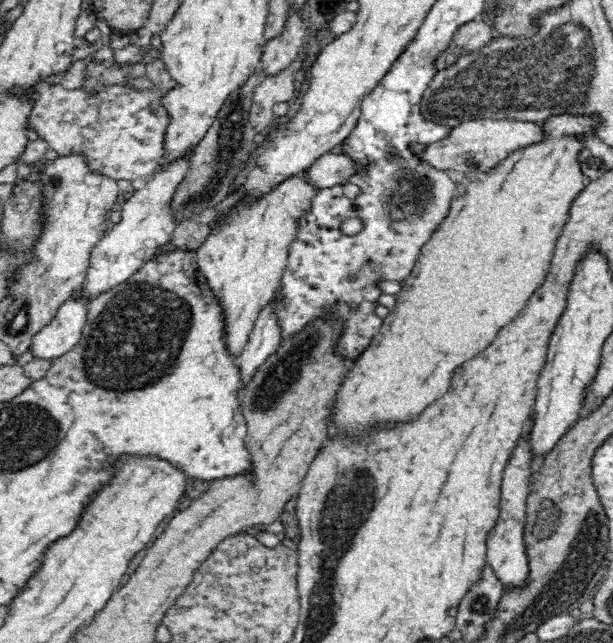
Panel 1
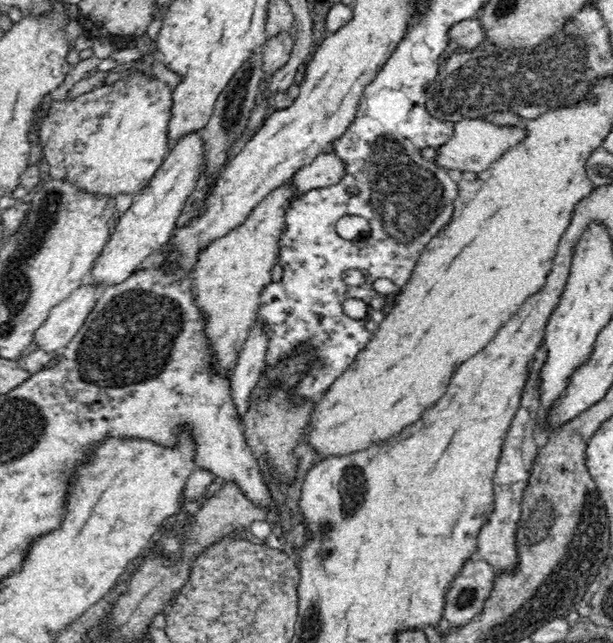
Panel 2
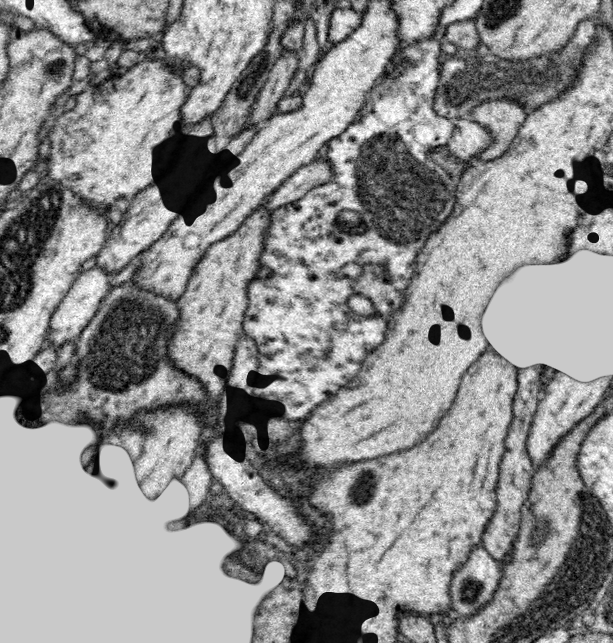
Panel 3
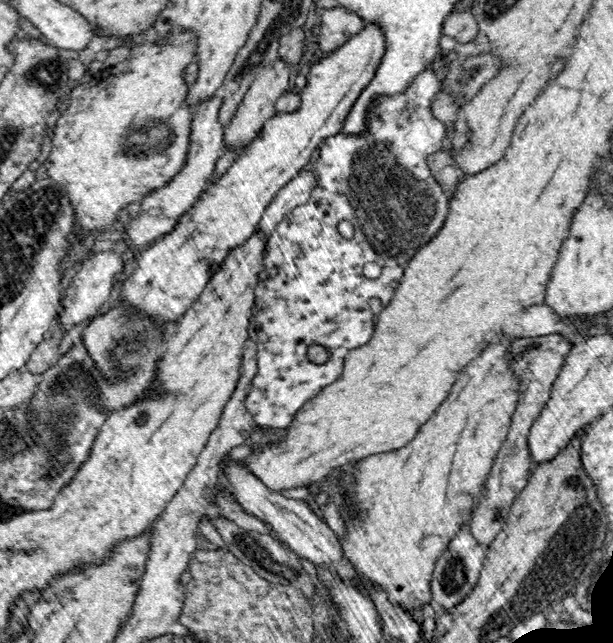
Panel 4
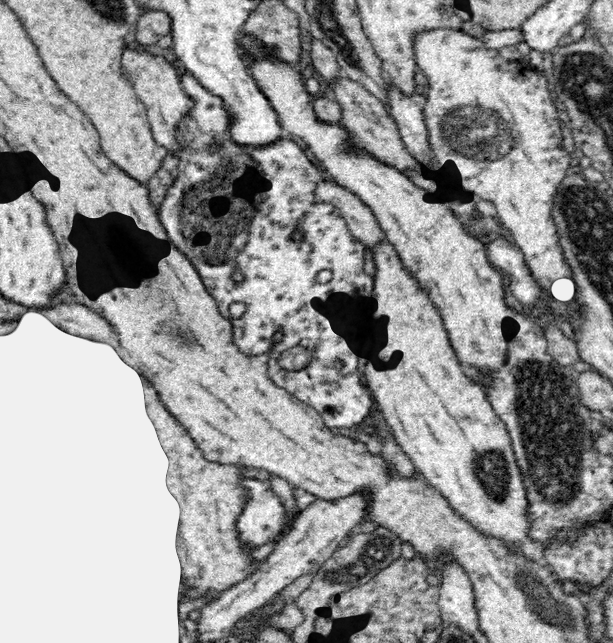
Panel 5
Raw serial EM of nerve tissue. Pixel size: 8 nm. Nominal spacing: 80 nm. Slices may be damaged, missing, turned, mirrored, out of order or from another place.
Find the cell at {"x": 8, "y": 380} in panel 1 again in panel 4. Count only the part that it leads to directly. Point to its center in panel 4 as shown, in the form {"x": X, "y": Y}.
{"x": 20, "y": 385}

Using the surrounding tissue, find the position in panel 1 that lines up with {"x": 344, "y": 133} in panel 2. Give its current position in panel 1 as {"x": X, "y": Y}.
{"x": 344, "y": 136}

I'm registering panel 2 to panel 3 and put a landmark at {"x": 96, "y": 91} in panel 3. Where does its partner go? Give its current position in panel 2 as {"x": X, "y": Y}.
{"x": 88, "y": 92}

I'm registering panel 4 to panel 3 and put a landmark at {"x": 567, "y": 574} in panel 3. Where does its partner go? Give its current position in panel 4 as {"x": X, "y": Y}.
{"x": 553, "y": 557}

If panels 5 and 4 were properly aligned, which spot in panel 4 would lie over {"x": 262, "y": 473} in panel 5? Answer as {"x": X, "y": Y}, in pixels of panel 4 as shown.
{"x": 351, "y": 465}

